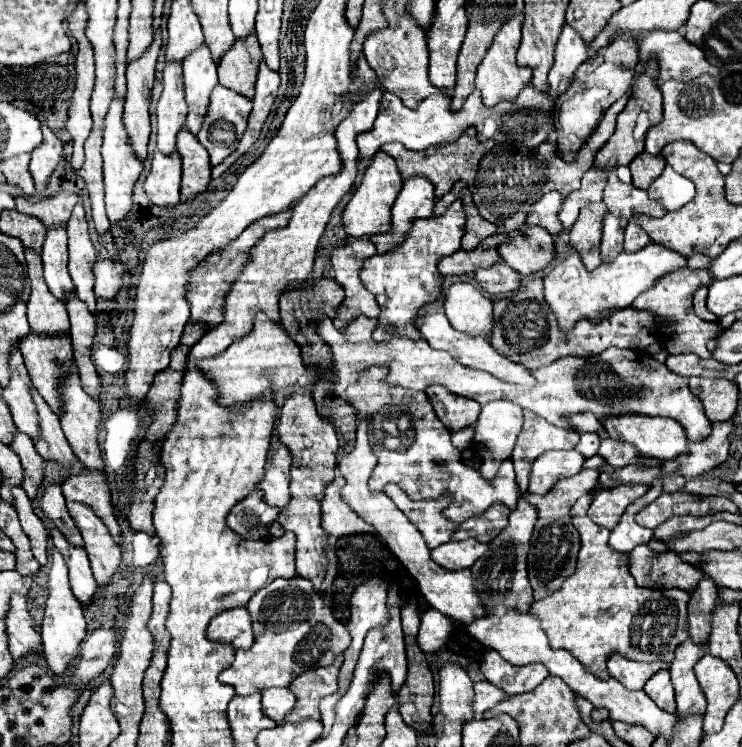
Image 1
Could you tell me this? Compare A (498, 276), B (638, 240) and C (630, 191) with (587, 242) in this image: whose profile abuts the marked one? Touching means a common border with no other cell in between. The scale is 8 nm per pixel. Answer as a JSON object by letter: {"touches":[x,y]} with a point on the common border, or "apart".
{"A":"apart","B":"apart","C":{"touches":[604,205]}}

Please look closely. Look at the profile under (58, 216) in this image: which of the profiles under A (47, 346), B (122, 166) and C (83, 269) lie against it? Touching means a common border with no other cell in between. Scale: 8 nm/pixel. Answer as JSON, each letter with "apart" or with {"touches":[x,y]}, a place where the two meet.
{"A":"apart","B":"apart","C":{"touches":[72,210]}}

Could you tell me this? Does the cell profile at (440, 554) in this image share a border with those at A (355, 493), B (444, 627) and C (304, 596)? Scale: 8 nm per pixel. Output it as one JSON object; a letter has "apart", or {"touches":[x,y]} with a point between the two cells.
{"A":{"touches":[443,567]},"B":"apart","C":"apart"}

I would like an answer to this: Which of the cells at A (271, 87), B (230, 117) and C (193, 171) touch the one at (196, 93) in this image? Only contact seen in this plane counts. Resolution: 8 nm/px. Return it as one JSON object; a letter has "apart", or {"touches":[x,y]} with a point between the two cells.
{"A":"apart","B":{"touches":[207,108]},"C":{"touches":[190,131]}}

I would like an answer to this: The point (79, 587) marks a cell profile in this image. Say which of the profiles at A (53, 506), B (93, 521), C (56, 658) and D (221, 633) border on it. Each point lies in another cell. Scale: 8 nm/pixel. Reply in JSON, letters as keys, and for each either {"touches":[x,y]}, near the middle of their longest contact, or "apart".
{"A":{"touches":[68,538]},"B":{"touches":[90,566]},"C":{"touches":[68,576]},"D":"apart"}

